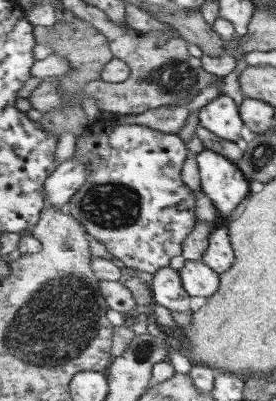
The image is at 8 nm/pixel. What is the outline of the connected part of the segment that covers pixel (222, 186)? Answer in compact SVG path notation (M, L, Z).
M203 149L196 157L202 190L213 201L220 216L231 220L254 191L251 181L234 160L219 151Z

